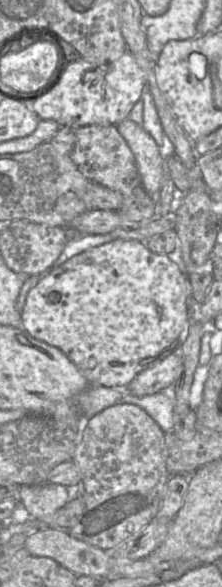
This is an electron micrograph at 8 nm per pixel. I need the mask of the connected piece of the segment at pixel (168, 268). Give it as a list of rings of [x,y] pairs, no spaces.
[[[114,239],[70,258],[45,275],[28,292],[21,320],[27,333],[60,349],[90,384],[128,386],[148,366],[179,352],[189,324],[190,296],[187,274],[169,256],[150,251],[142,241]]]

